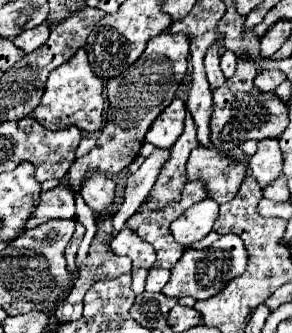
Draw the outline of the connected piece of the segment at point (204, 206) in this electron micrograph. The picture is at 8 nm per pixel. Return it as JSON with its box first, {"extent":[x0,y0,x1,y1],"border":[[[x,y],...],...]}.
{"extent":[171,198,219,246],"border":[[[205,198],[193,206],[189,206],[171,226],[175,242],[189,246],[201,238],[205,238],[213,230],[213,222],[219,216],[219,204],[211,198]]]}

